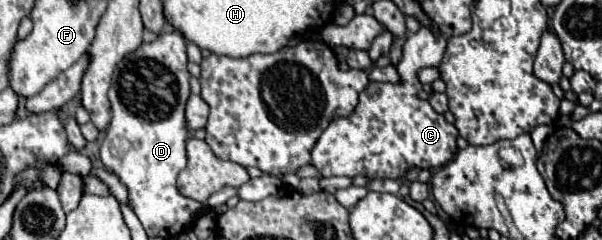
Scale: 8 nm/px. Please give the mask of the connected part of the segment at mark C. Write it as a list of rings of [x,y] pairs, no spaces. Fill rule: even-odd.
[[[422,27],[420,31],[408,35],[402,47],[402,61],[396,65],[402,85],[390,83],[370,83],[362,93],[360,101],[350,117],[334,119],[328,129],[322,133],[318,143],[312,149],[312,165],[324,175],[346,175],[346,177],[402,177],[408,169],[438,169],[446,165],[454,153],[458,131],[442,115],[438,115],[430,103],[418,101],[416,93],[422,89],[422,83],[416,77],[416,71],[422,67],[436,67],[442,61],[446,51],[446,39],[442,33]]]

